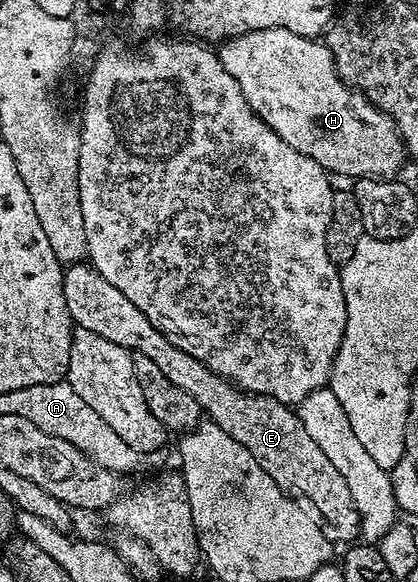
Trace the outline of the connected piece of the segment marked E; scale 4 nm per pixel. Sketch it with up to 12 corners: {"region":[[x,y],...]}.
{"region":[[89,263],[65,269],[79,329],[146,356],[238,440],[331,543],[358,508],[293,407],[170,344]]}

